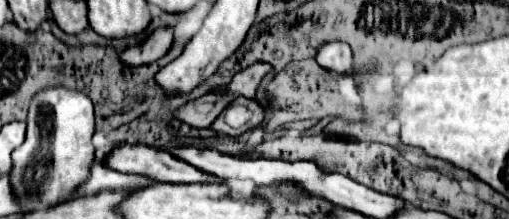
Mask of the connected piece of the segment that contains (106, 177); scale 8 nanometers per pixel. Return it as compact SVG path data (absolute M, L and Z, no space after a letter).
M95 164L91 168L89 180L77 190L75 196L87 196L87 194L97 194L99 190L105 188L137 188L137 186L149 186L153 180L143 178L143 176L131 176L131 174L119 174L115 170L107 170L103 164Z

